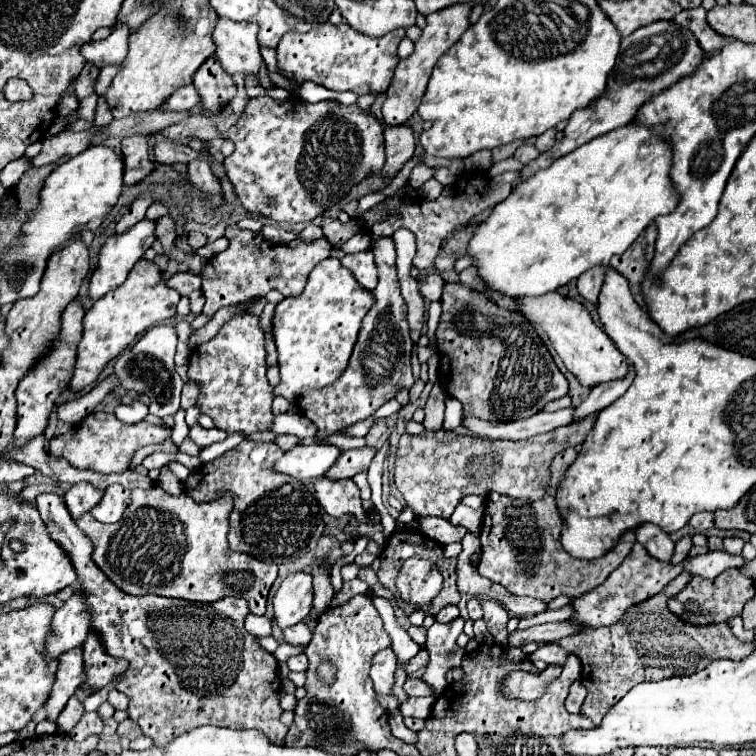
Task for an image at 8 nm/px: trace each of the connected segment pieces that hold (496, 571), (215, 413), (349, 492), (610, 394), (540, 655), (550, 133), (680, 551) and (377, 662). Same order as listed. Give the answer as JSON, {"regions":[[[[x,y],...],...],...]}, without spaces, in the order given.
{"regions":[[[[567,448],[559,452],[551,462],[551,480],[549,490],[541,500],[525,502],[509,496],[501,496],[491,492],[485,502],[483,528],[479,534],[481,540],[481,560],[477,564],[479,574],[505,586],[511,594],[539,598],[543,602],[551,602],[561,594],[581,596],[607,580],[607,576],[621,566],[625,556],[631,552],[635,544],[635,532],[625,534],[621,542],[605,556],[593,562],[581,562],[577,558],[569,558],[565,554],[559,534],[561,534],[561,516],[553,502],[553,492],[557,492],[557,482],[565,476],[565,470],[573,464],[577,452],[575,448]]],[[[245,312],[227,320],[213,340],[193,350],[187,380],[199,386],[197,406],[203,414],[213,418],[219,430],[227,434],[253,434],[267,430],[273,420],[273,388],[269,386],[265,372],[265,336],[259,328],[259,318]]],[[[327,478],[315,480],[315,498],[319,506],[333,518],[341,518],[345,514],[359,514],[361,498],[353,480],[329,482]]],[[[633,366],[629,368],[629,372],[631,372],[629,378],[625,378],[625,380],[621,380],[621,382],[609,382],[609,384],[601,384],[601,386],[593,388],[591,394],[587,396],[587,400],[583,400],[583,402],[575,408],[575,412],[573,412],[573,422],[579,422],[579,420],[583,420],[585,416],[591,416],[591,414],[595,414],[595,412],[607,408],[613,400],[617,400],[617,398],[627,390],[627,386],[633,382],[633,378],[635,378],[635,368],[633,368]]],[[[543,644],[543,648],[539,648],[535,654],[531,654],[531,660],[543,660],[545,664],[563,666],[568,654],[563,648],[559,648],[557,644]]],[[[551,128],[551,130],[547,130],[545,134],[537,136],[537,140],[535,140],[537,150],[539,150],[539,152],[551,150],[551,148],[553,148],[553,144],[555,144],[555,134],[557,134],[557,130],[555,130],[555,128]]],[[[683,536],[677,544],[675,544],[675,554],[671,558],[671,564],[677,564],[679,560],[685,560],[689,556],[689,550],[691,550],[693,542],[691,542],[691,536]]],[[[385,648],[373,656],[373,668],[371,668],[371,680],[375,684],[375,692],[389,696],[393,686],[393,674],[397,668],[397,656],[393,648]]]]}

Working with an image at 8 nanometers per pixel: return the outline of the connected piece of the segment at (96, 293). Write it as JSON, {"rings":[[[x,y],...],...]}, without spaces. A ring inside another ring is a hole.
{"rings":[[[143,218],[141,222],[137,222],[133,228],[129,228],[127,232],[123,234],[115,234],[115,236],[109,236],[105,240],[105,244],[101,246],[101,252],[99,252],[99,264],[97,268],[93,270],[91,274],[91,282],[89,282],[89,298],[95,302],[99,300],[101,296],[105,296],[109,290],[113,290],[117,284],[123,284],[131,266],[143,258],[145,250],[151,248],[151,244],[155,242],[155,220],[147,220]]]}

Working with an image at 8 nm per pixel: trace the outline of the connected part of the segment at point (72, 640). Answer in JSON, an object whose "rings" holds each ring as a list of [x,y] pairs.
{"rings":[[[73,594],[53,616],[49,636],[45,638],[45,656],[55,660],[61,654],[83,648],[89,636],[89,616],[85,614],[85,602],[79,594]]]}

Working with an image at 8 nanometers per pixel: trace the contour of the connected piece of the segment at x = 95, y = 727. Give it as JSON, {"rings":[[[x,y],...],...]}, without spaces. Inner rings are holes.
{"rings":[[[87,712],[87,714],[83,714],[83,718],[73,726],[73,730],[69,732],[69,738],[73,738],[73,740],[85,740],[85,738],[91,736],[91,734],[99,736],[101,730],[103,730],[103,720],[99,718],[99,714]]]}

